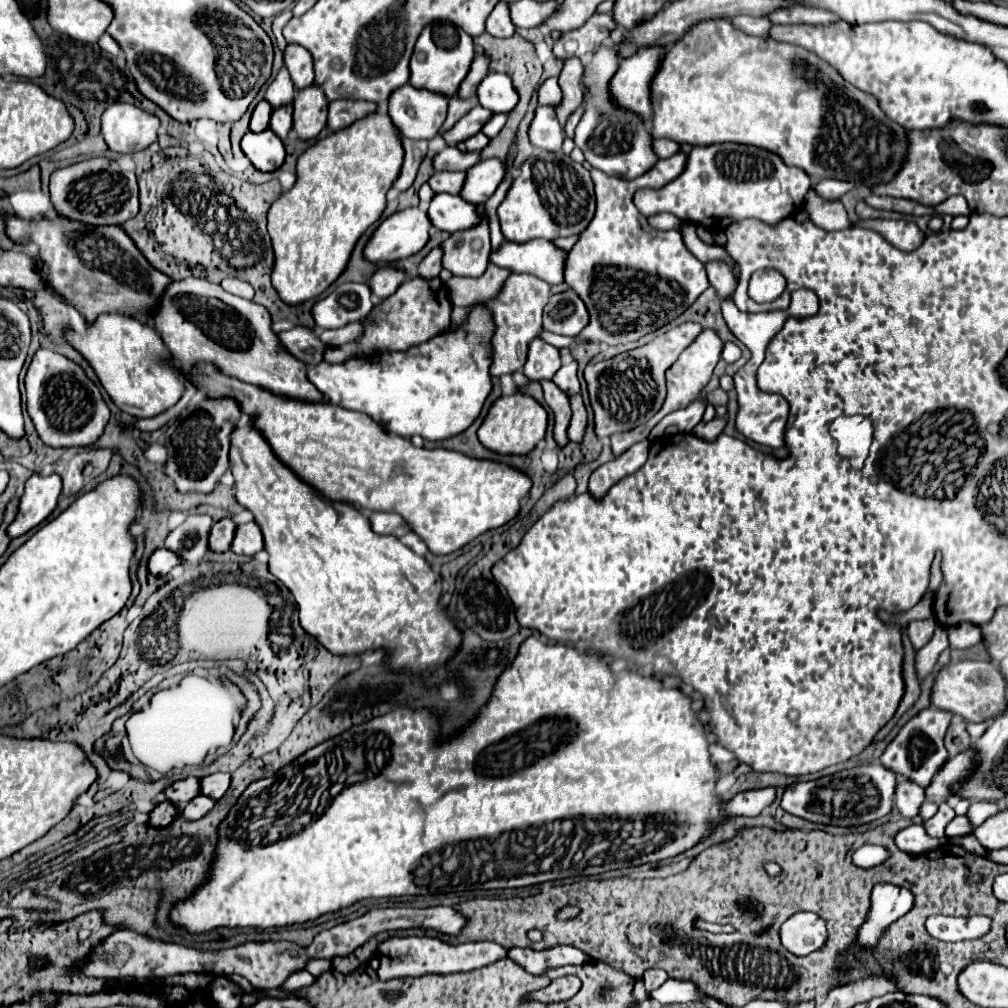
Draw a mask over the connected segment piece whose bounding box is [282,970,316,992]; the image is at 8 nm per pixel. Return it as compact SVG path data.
M292 972L290 976L288 976L288 980L286 980L286 984L282 984L282 990L286 990L286 992L292 992L292 990L300 990L300 988L304 988L304 986L308 986L308 984L312 984L316 978L310 974L310 972Z

